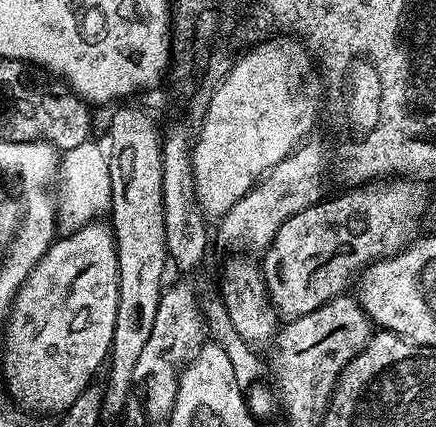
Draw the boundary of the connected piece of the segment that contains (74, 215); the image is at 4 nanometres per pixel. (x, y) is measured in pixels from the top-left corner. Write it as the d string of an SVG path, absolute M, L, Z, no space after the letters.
M89 138L73 149L63 149L54 185L54 220L64 227L65 233L77 232L84 224L93 223L100 211L109 209L111 186L107 164L108 153L95 144L95 139Z

